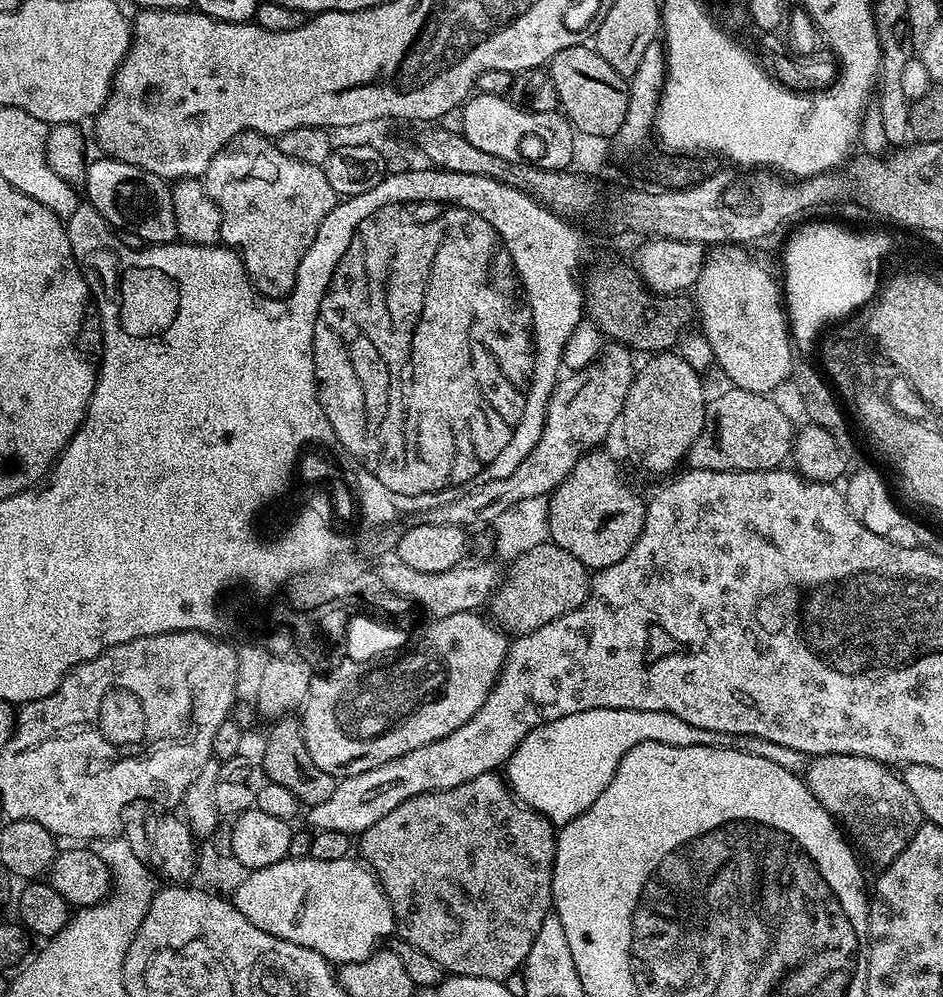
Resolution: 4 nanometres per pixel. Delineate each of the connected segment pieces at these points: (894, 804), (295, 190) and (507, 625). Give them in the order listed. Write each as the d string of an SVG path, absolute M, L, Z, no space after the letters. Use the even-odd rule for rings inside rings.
M830 754L809 759L806 783L810 794L832 816L846 833L855 851L865 861L887 866L906 850L910 838L920 829L922 817L914 794L906 786L903 775L896 776L891 767L865 756Z
M239 132L210 162L202 177L209 198L222 210L220 239L240 255L257 293L269 298L289 296L297 287L306 250L322 226L322 218L338 203L323 167L286 158L269 137Z
M551 542L538 545L532 550L527 550L507 565L503 573L500 586L496 589L490 601L490 616L505 633L516 636L526 636L528 633L562 618L562 614L570 614L570 610L578 610L582 602L586 602L590 587L590 570L574 554L562 550Z

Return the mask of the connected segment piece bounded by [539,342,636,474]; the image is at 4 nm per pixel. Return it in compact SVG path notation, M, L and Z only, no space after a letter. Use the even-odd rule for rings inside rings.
M610 342L601 349L601 354L585 368L576 372L567 373L566 378L561 377L552 391L547 404L547 413L544 415L543 434L539 436L539 442L544 444L544 452L552 452L552 456L560 456L564 464L556 464L560 472L567 472L577 465L581 458L588 452L597 449L599 444L611 430L614 422L619 421L623 415L626 394L632 385L636 373L632 366L633 353L623 344Z

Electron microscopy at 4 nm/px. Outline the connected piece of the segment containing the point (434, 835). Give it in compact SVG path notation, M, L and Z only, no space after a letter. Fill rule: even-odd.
M487 772L478 774L478 778L470 778L462 782L462 786L454 786L450 790L427 792L402 802L397 808L390 810L386 818L380 818L378 822L374 822L374 826L364 831L358 840L358 852L360 848L359 855L380 877L380 884L388 895L388 901L392 903L396 932L401 941L422 950L423 954L432 958L445 973L507 981L508 977L517 975L523 969L526 958L530 954L530 946L534 946L534 938L538 938L538 930L542 930L542 922L553 911L552 871L556 861L557 835L557 829L541 812L532 811L512 795L512 790L503 775Z

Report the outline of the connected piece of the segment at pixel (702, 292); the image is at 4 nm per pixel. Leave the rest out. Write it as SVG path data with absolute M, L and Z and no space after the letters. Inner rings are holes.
M719 245L713 247L707 253L707 260L704 264L704 268L701 271L701 276L698 278L694 287L694 308L698 313L698 324L702 327L702 334L710 342L710 350L712 351L713 361L718 365L722 371L728 375L728 384L741 388L742 390L748 390L752 392L759 392L763 394L772 394L776 387L785 379L786 381L791 377L792 370L788 366L788 352L793 348L793 341L789 335L788 317L785 315L785 302L782 299L782 288L779 283L776 284L772 281L772 276L764 268L759 268L754 261L748 257L748 250L740 247L739 245Z

